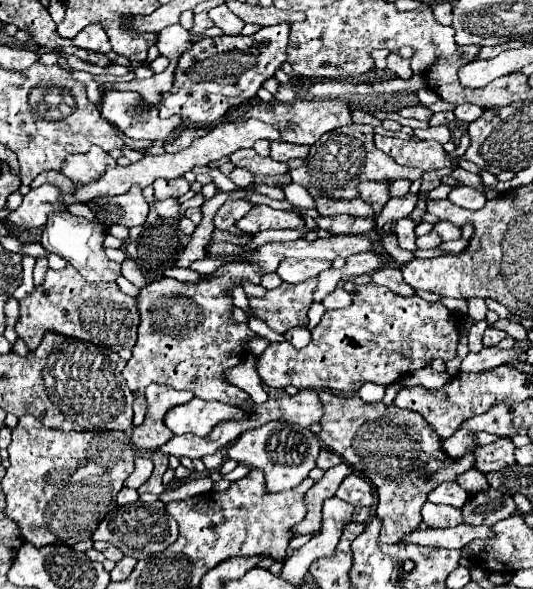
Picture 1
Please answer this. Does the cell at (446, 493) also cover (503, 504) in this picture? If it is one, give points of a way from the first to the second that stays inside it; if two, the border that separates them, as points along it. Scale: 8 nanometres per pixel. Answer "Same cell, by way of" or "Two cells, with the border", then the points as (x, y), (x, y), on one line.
Two cells, with the border (461, 509), (466, 504), (466, 501), (468, 501), (468, 499), (470, 498), (470, 495)

